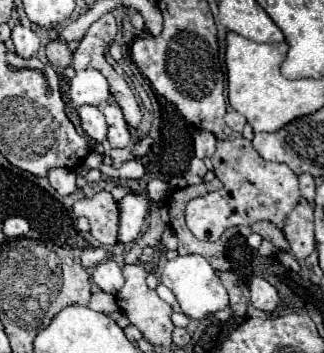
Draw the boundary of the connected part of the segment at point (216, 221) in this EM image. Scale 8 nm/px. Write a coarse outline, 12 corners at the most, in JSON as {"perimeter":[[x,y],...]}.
{"perimeter":[[244,137],[218,141],[222,189],[186,205],[202,241],[270,221],[284,227],[300,199],[288,165]]}

